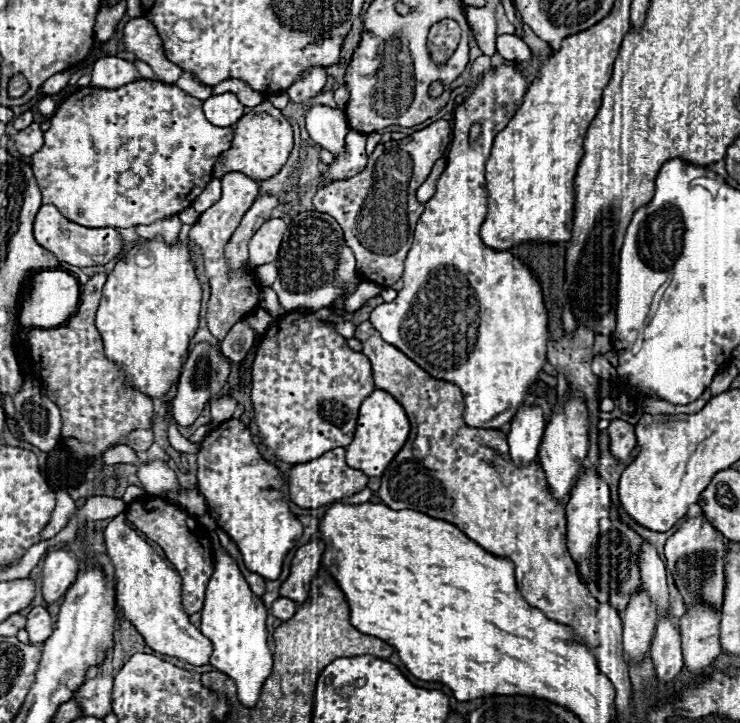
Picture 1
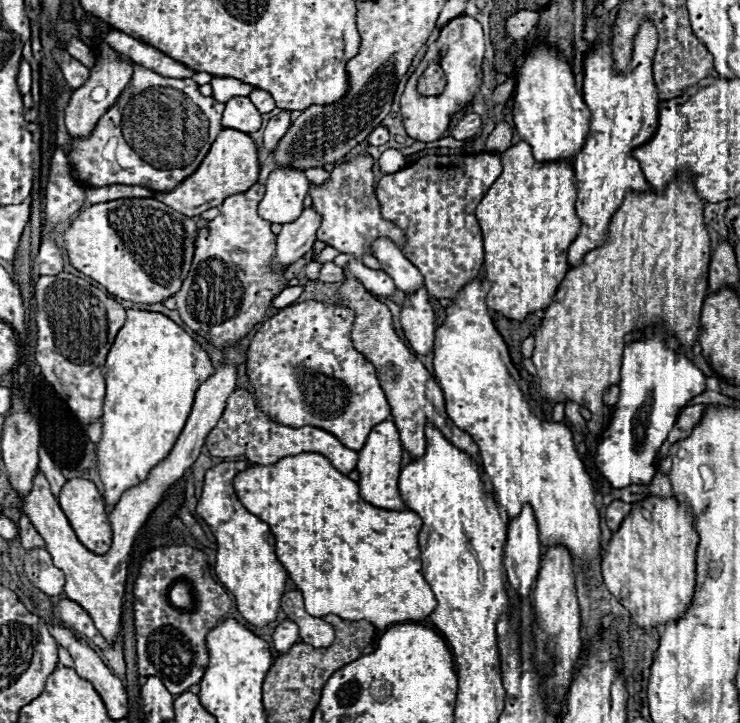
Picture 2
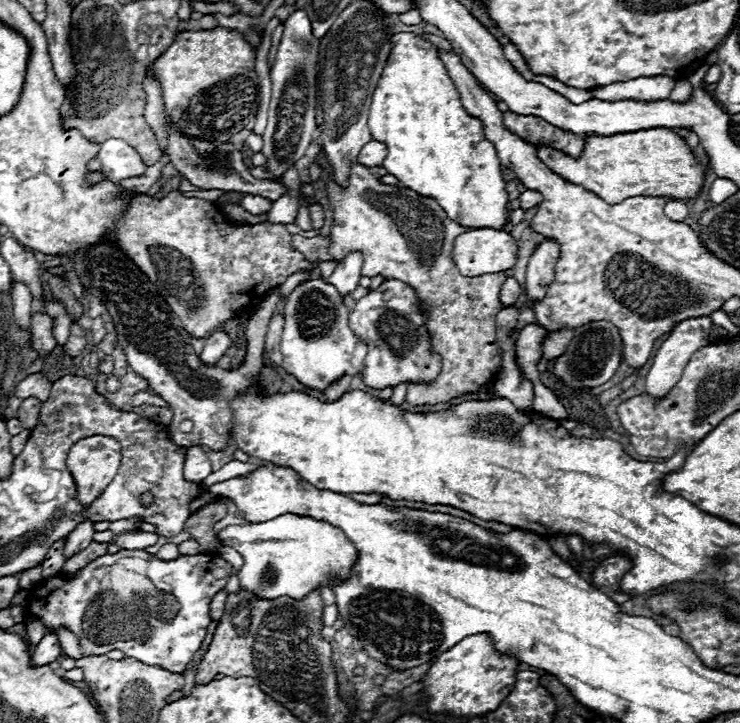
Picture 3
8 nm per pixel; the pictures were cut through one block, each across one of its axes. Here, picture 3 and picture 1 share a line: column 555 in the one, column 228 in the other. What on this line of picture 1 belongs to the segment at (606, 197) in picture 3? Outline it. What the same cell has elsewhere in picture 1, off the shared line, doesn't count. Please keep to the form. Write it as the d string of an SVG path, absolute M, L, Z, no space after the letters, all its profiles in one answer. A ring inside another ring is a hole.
M264 100L260 106L244 114L236 124L230 150L222 152L218 162L214 164L214 178L222 178L228 172L242 172L254 180L268 180L274 174L278 174L280 168L286 164L292 146L294 136L288 118L282 114L282 110L274 108L268 100Z

